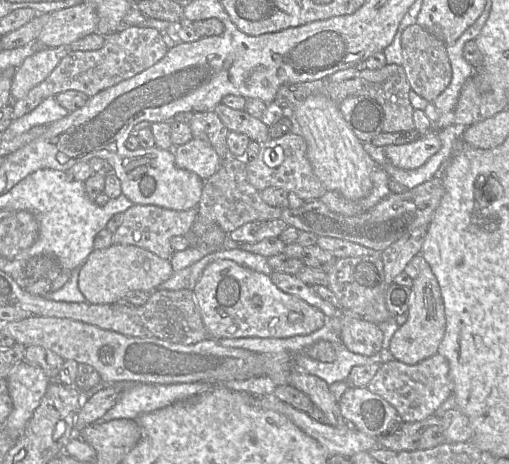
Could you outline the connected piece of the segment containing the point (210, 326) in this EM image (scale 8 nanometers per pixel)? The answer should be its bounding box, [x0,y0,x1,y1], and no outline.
[193,259,325,338]

